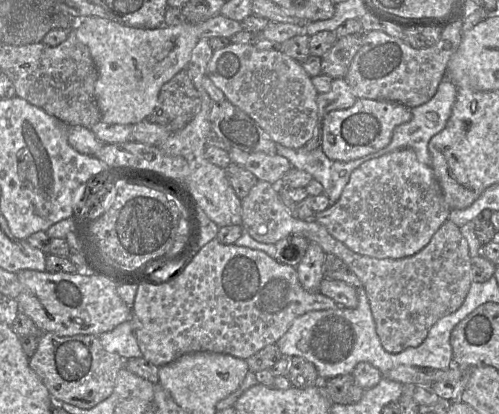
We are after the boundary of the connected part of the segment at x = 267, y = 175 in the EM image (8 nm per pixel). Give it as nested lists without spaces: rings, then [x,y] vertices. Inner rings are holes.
[[[211,133],[206,141],[206,148],[211,146],[226,150],[232,163],[244,167],[259,181],[265,181],[272,185],[277,186],[285,173],[292,168],[290,161],[283,156],[268,155],[262,152],[247,153],[230,147],[214,133]]]

